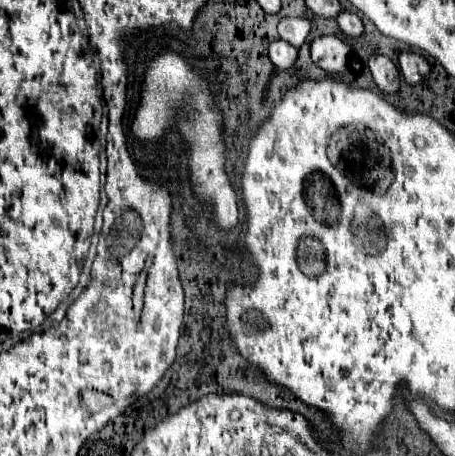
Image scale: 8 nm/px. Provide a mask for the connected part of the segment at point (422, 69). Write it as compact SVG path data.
M401 53L399 69L401 69L403 77L407 79L407 83L411 83L411 85L417 85L431 75L429 61L419 53Z

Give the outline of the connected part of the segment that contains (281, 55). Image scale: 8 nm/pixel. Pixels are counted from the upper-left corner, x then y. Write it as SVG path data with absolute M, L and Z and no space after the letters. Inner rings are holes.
M277 39L269 45L269 59L277 69L289 69L297 61L297 49L283 39Z

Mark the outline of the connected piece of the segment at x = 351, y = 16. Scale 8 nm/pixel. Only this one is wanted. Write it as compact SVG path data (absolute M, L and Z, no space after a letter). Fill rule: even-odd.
M341 11L337 17L337 23L339 23L341 31L347 33L349 37L359 37L363 33L363 21L353 11Z

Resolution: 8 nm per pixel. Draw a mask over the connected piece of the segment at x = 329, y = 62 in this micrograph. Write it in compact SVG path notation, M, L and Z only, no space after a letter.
M323 35L311 43L311 59L329 75L347 71L351 47L337 35Z

